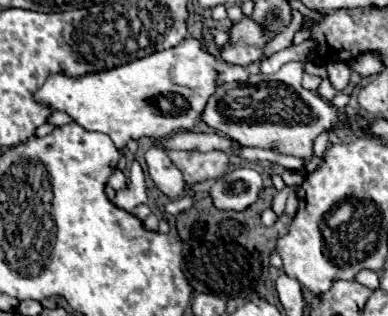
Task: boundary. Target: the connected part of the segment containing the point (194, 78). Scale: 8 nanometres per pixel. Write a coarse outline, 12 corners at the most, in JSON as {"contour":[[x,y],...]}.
{"contour":[[186,38],[36,100],[116,148],[192,130],[218,58]]}

